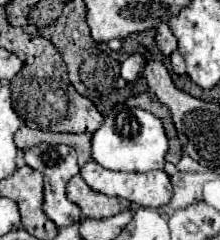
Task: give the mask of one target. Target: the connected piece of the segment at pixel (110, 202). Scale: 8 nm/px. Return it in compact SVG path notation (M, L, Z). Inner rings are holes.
M73 176L69 180L67 198L81 208L85 218L109 218L121 210L128 209L127 201L93 192L81 176Z

